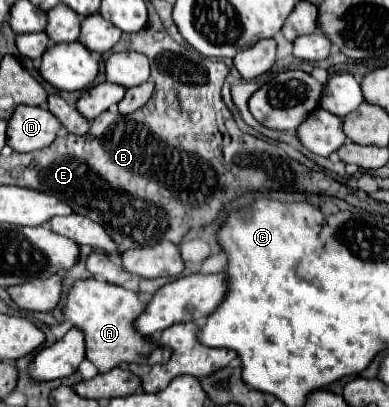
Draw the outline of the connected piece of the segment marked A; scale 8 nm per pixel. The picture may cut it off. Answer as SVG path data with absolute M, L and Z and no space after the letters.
M89 277L89 279L79 279L69 287L63 315L73 327L83 331L87 359L99 371L107 371L121 363L157 365L157 363L167 361L167 357L171 355L169 349L151 345L133 329L133 321L139 317L143 309L145 309L145 303L139 301L139 295L135 291L127 291L119 285L111 285L107 281Z

